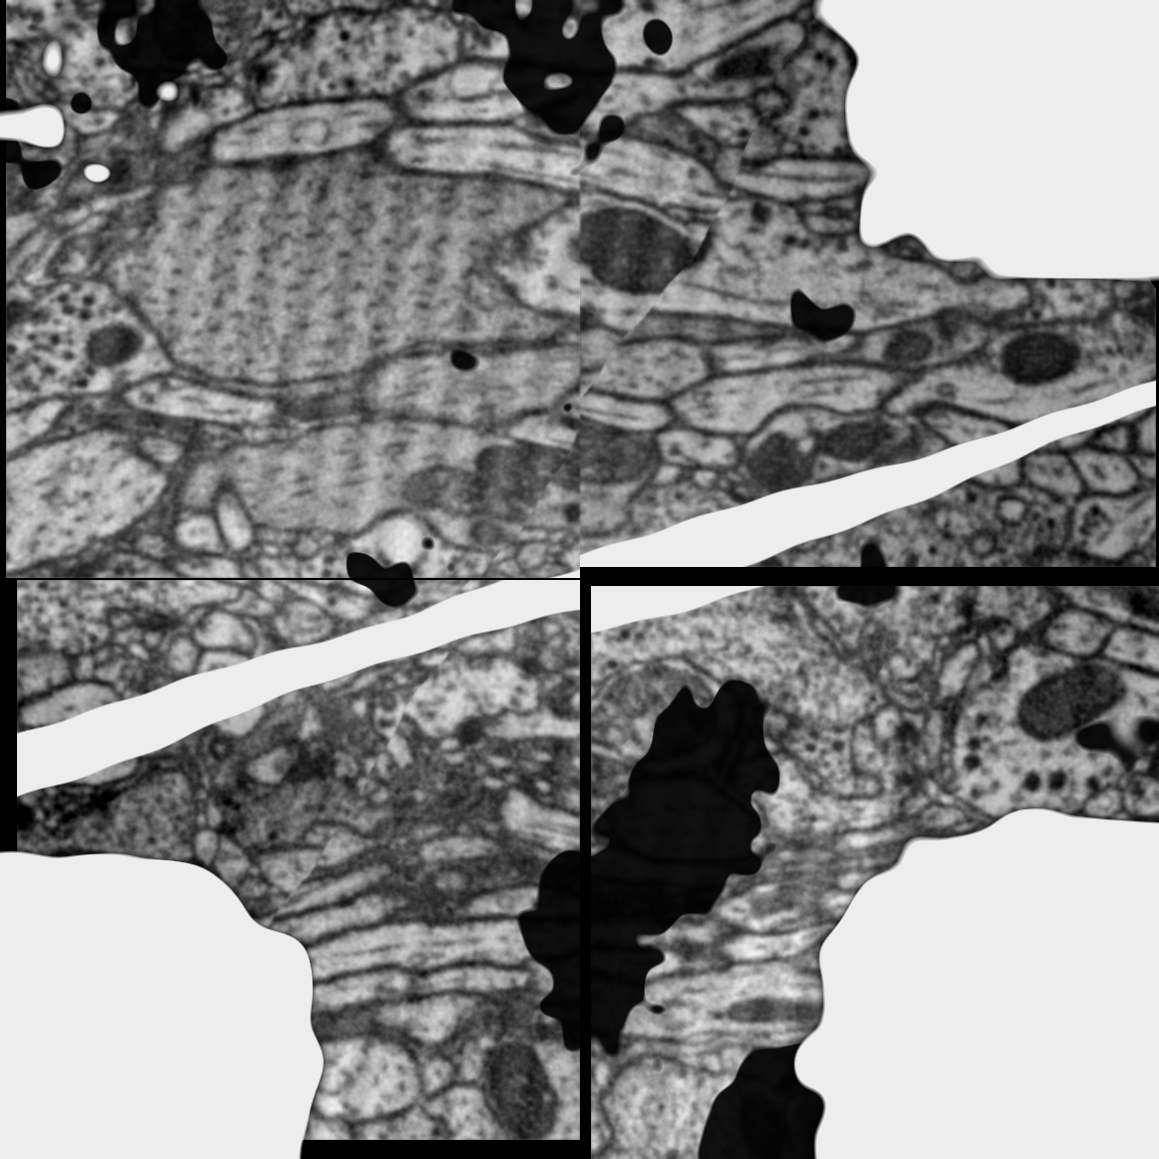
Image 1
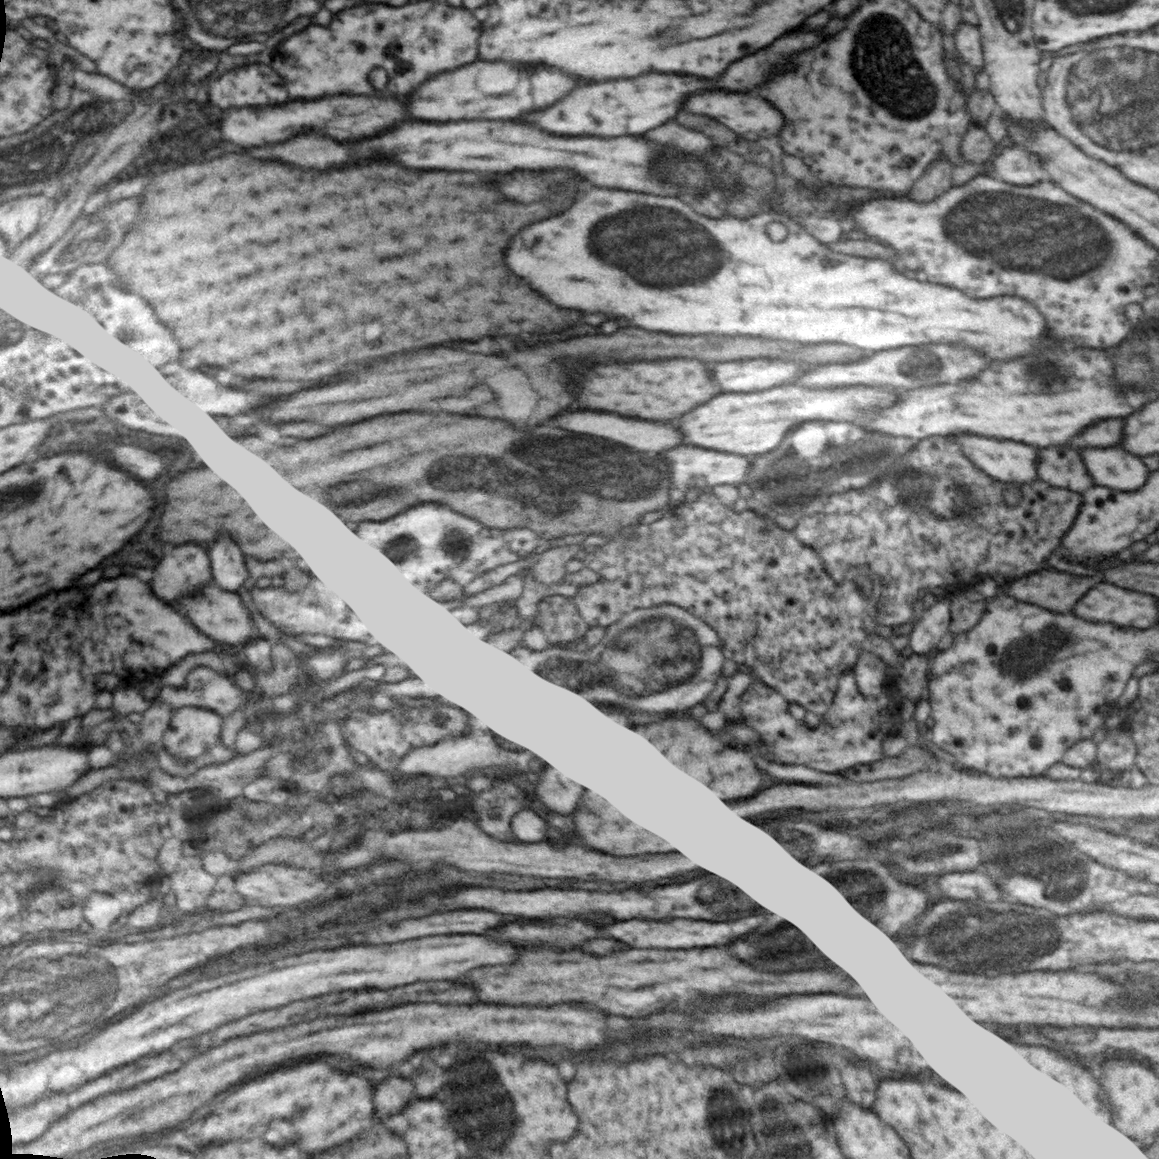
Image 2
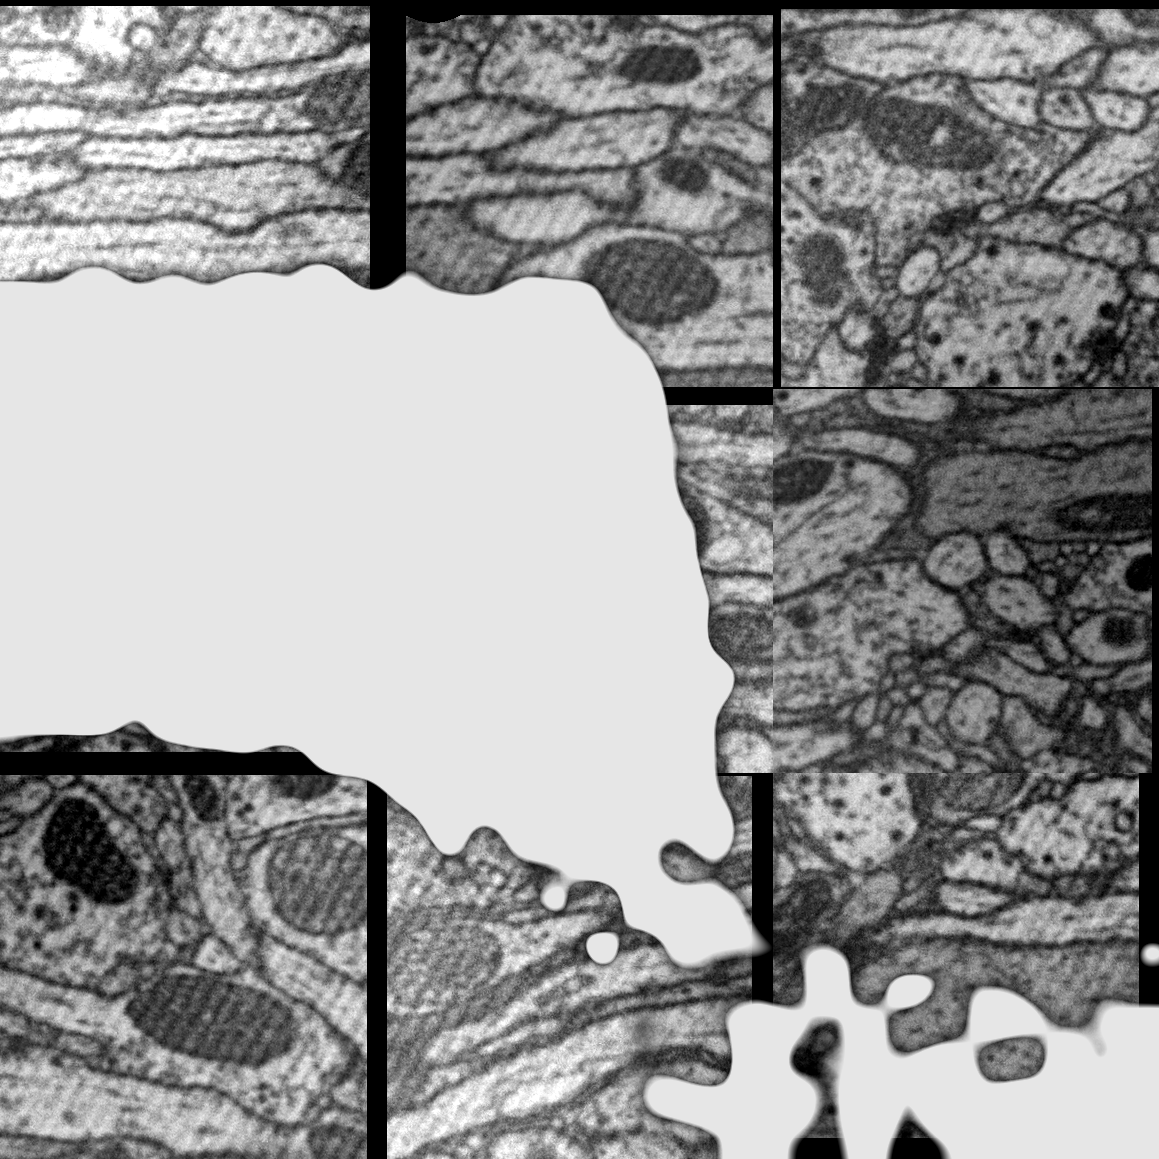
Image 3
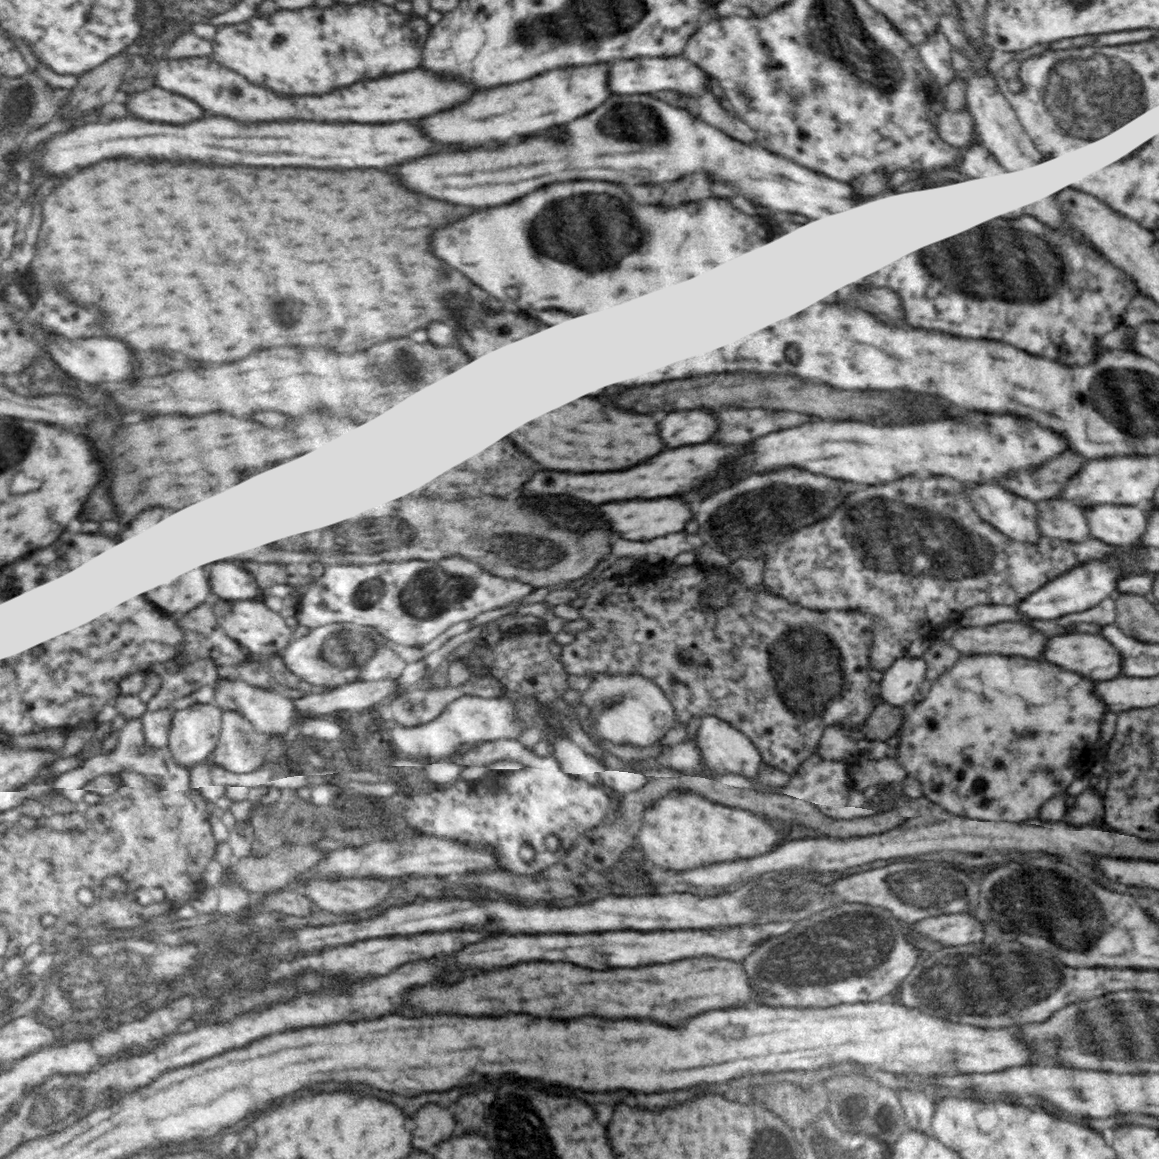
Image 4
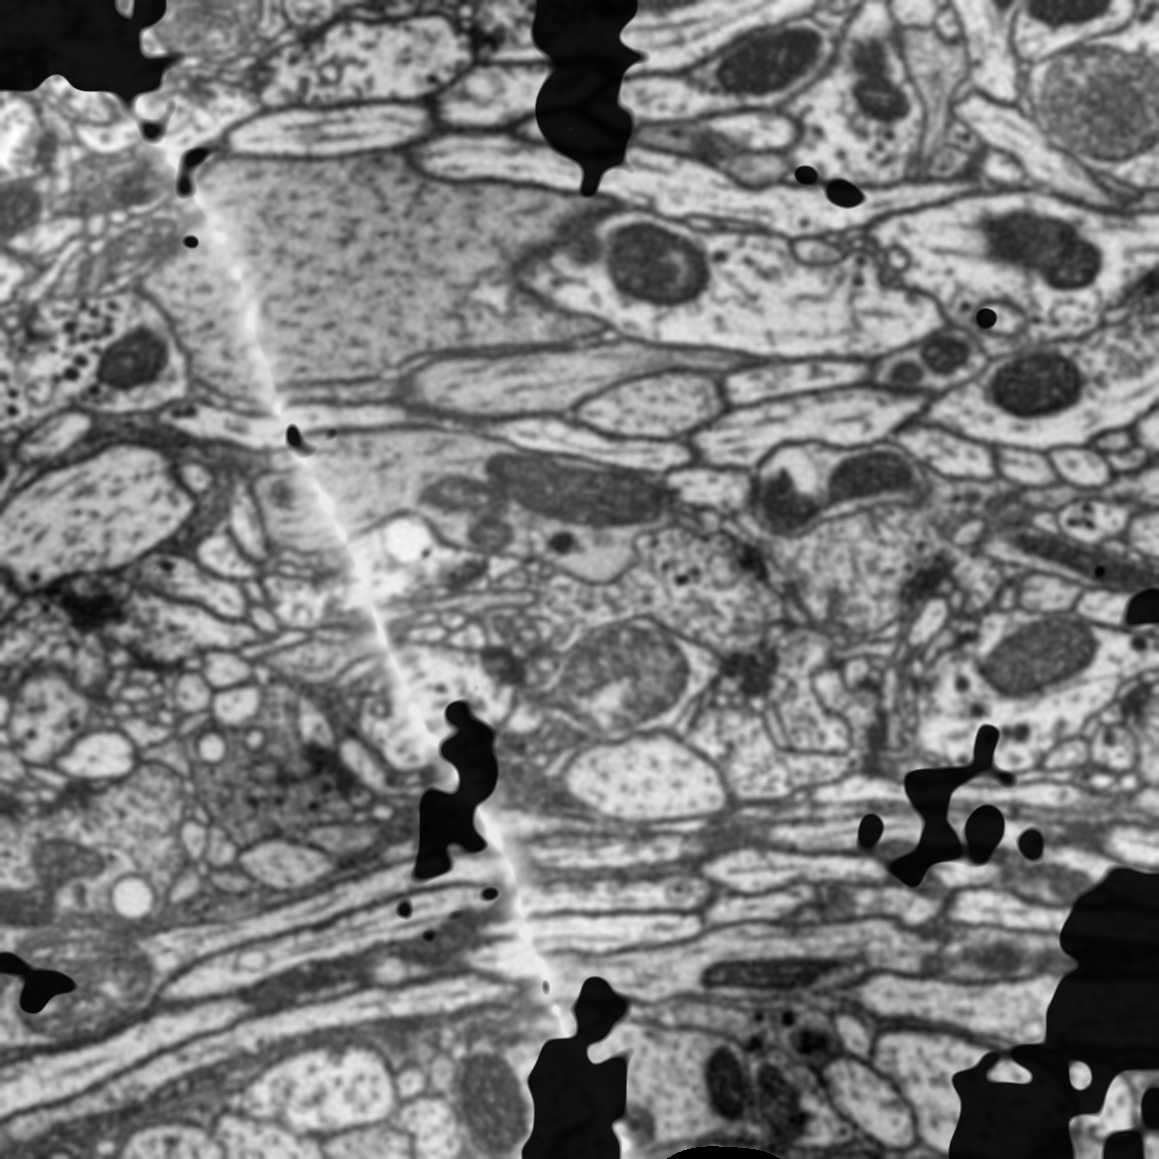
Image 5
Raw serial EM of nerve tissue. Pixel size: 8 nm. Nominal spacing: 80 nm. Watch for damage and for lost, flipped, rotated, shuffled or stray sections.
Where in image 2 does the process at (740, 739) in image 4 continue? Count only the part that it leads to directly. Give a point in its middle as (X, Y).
(853, 732)

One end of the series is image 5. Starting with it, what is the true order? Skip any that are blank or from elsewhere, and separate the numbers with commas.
5, 1, 2, 3, 4

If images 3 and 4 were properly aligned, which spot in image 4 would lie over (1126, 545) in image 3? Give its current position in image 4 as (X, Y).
(355, 571)

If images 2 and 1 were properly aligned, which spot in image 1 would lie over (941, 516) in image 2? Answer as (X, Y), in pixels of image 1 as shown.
(938, 534)

